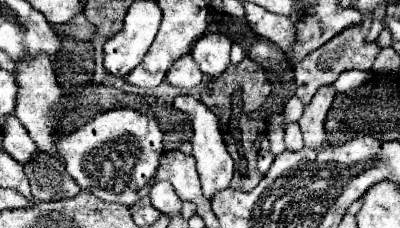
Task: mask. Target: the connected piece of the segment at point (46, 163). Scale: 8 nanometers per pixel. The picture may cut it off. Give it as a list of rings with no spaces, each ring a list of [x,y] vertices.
[[[40,152],[34,160],[24,164],[24,172],[36,200],[62,200],[80,192],[80,186],[66,174],[60,160],[48,156],[46,152]]]

